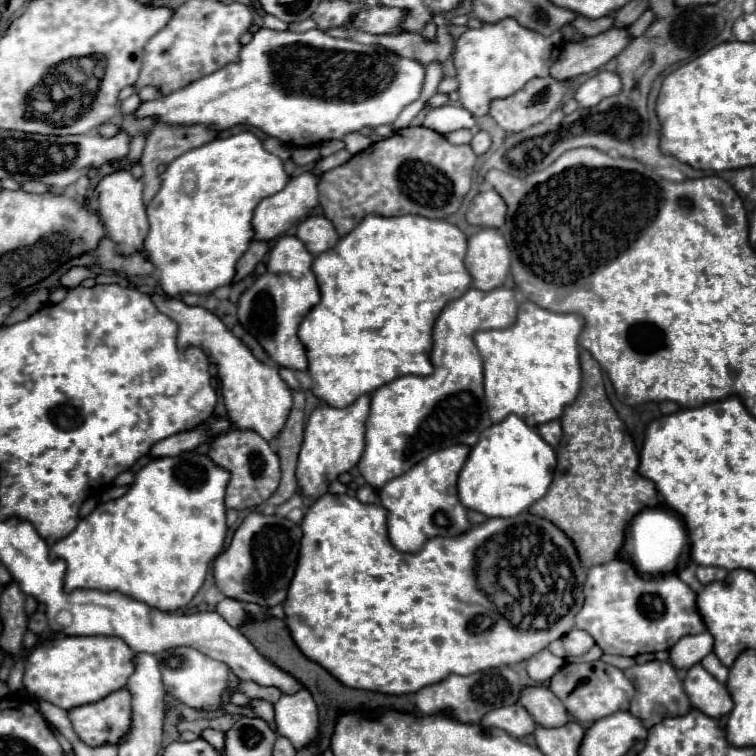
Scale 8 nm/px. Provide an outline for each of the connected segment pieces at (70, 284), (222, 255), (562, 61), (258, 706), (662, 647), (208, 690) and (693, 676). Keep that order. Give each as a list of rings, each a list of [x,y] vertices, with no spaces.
[[[72,267],[61,276],[58,285],[60,287],[72,289],[79,286],[81,282],[87,278],[95,279],[97,277],[97,275],[94,274],[89,268],[88,274],[82,274],[83,270],[84,269],[82,267]]]
[[[241,131],[239,135],[215,139],[203,147],[187,151],[187,155],[181,155],[165,169],[161,179],[163,185],[147,207],[151,229],[145,247],[151,263],[159,271],[163,291],[169,297],[175,297],[179,293],[207,295],[217,287],[233,283],[235,265],[253,239],[251,219],[257,203],[281,191],[287,185],[289,175],[283,169],[283,161],[277,155],[267,153],[263,143],[251,131]]]
[[[611,27],[601,35],[589,37],[579,43],[567,43],[559,59],[553,63],[549,75],[557,81],[575,79],[603,67],[609,59],[617,57],[631,43],[627,29]]]
[[[253,701],[253,703],[251,703],[251,707],[253,707],[253,711],[255,711],[261,719],[267,719],[267,725],[269,725],[273,731],[277,731],[277,729],[275,729],[273,705],[271,705],[271,703],[267,703],[267,701]]]
[[[615,559],[589,569],[585,581],[585,603],[575,619],[575,627],[587,631],[603,653],[637,657],[641,653],[667,651],[681,637],[705,631],[695,597],[695,591],[673,573],[647,579],[641,577],[631,563]]]
[[[175,647],[173,651],[167,649],[157,655],[163,675],[165,691],[185,705],[193,709],[219,709],[221,697],[229,687],[229,667],[225,663],[219,663],[201,651],[195,651],[193,647]]]
[[[699,663],[687,671],[683,687],[691,705],[699,707],[699,711],[711,715],[713,719],[721,719],[723,715],[729,715],[733,709],[733,701],[729,697],[727,687],[721,685]]]

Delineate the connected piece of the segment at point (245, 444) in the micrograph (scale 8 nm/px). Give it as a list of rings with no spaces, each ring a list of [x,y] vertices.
[[[231,429],[227,433],[221,433],[217,441],[211,445],[209,457],[221,467],[231,471],[231,481],[227,485],[227,497],[225,497],[227,509],[241,511],[241,509],[257,507],[263,501],[267,501],[279,485],[279,477],[281,477],[279,457],[271,449],[271,445],[253,431]]]

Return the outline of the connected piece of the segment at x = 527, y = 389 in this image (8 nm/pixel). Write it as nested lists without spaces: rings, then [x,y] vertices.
[[[531,301],[519,307],[517,321],[505,329],[477,331],[475,345],[483,357],[485,369],[485,399],[493,423],[503,421],[507,415],[519,415],[527,425],[537,427],[555,421],[563,415],[563,409],[573,403],[581,385],[581,365],[579,365],[579,333],[585,327],[581,315],[573,313],[553,313]]]

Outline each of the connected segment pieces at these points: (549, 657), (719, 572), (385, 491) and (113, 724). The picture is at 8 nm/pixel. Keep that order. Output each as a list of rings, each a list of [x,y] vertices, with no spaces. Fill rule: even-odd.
[[[543,649],[527,661],[527,675],[535,683],[545,683],[561,669],[561,665],[563,665],[563,659],[555,657],[549,649]]]
[[[699,567],[697,569],[697,579],[701,581],[701,585],[709,585],[713,581],[723,581],[727,575],[725,569],[719,567]]]
[[[455,445],[455,447],[445,447],[443,451],[435,451],[427,459],[411,467],[411,471],[391,479],[391,483],[387,483],[379,491],[381,505],[389,511],[387,527],[389,527],[389,539],[395,545],[395,549],[405,553],[415,553],[423,547],[423,543],[429,537],[435,535],[453,537],[471,527],[467,519],[467,509],[461,505],[457,497],[457,477],[469,451],[471,449],[467,445]]]
[[[119,689],[105,699],[69,711],[75,733],[87,745],[119,743],[131,725],[131,693]]]

